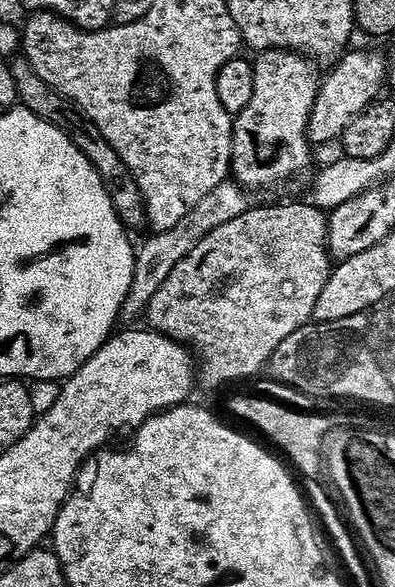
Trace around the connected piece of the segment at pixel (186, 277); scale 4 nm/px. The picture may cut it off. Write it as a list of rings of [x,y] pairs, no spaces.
[[[314,203],[307,204],[275,204],[272,208],[259,208],[253,206],[245,214],[233,218],[229,222],[215,226],[215,229],[196,246],[188,251],[180,264],[176,264],[175,269],[169,274],[169,278],[155,291],[151,297],[151,303],[145,310],[145,315],[151,319],[150,327],[159,332],[162,336],[168,336],[170,340],[175,340],[190,350],[197,357],[198,372],[197,380],[200,385],[207,388],[219,388],[222,384],[227,384],[230,380],[247,380],[250,376],[255,376],[267,363],[272,363],[274,351],[281,346],[285,338],[291,334],[296,334],[307,324],[312,323],[317,306],[317,298],[321,298],[321,290],[329,282],[333,271],[333,259],[328,252],[328,217],[324,209],[315,207]]]

